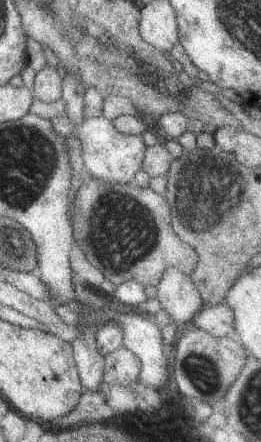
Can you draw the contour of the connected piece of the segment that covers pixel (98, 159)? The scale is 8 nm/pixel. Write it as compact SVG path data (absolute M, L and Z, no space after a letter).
M57 115L51 119L51 124L57 134L65 137L76 134L80 138L85 169L93 178L109 184L134 183L134 175L142 168L147 148L142 136L120 133L105 117L86 118L79 126L75 126L65 115Z

